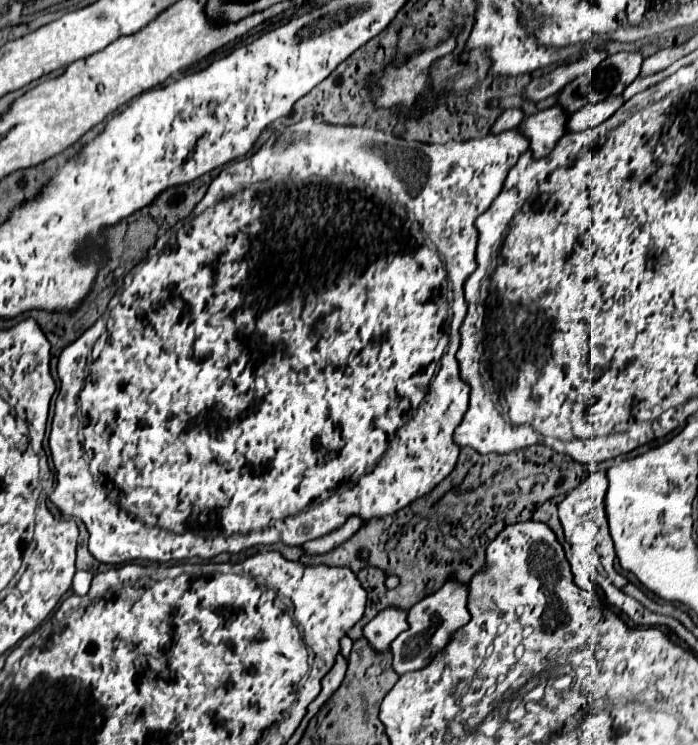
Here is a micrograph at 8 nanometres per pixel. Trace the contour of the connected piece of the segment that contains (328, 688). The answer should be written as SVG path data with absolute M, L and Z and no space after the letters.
M339 654L337 656L337 662L335 662L335 666L331 668L331 672L323 678L323 690L325 690L325 696L331 696L339 686L341 686L341 682L343 682L343 676L345 676L345 670L347 670L347 660Z

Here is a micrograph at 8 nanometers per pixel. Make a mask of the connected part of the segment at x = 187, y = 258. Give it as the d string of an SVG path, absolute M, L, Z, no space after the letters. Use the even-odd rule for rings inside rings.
M307 120L307 122L293 124L293 128L291 128L291 132L287 136L275 134L273 136L273 144L271 144L271 138L269 138L263 144L263 148L257 154L253 154L249 160L245 158L245 160L235 162L229 168L223 168L221 174L211 182L205 198L193 210L195 214L191 218L183 220L183 226L165 242L165 246L161 250L153 250L153 254L147 258L143 268L133 276L131 286L123 290L119 304L109 312L105 332L99 336L99 340L97 340L97 324L95 324L81 338L77 338L73 344L69 344L69 348L65 348L61 352L61 356L59 356L61 390L59 390L59 396L57 396L57 408L55 408L51 436L49 436L49 448L51 448L51 456L53 456L53 466L55 466L55 472L57 472L57 486L51 492L49 500L59 508L61 516L83 520L83 524L85 524L85 528L89 532L89 552L99 562L125 564L125 562L131 562L131 560L151 560L151 562L171 562L171 560L189 560L189 558L209 560L209 558L213 558L213 556L217 556L221 552L237 554L239 550L255 546L255 544L283 542L283 544L289 544L289 546L303 546L309 540L315 540L319 536L325 536L325 534L333 532L335 528L339 528L353 514L359 514L365 522L375 518L375 516L393 514L393 512L401 510L403 506L411 504L413 500L429 494L445 476L449 476L451 470L455 468L455 462L457 462L457 456L459 456L459 446L455 446L455 442L453 442L453 432L461 424L461 420L463 420L463 416L467 412L467 404L469 404L469 386L459 378L459 364L457 364L455 352L459 350L459 326L461 326L461 322L463 322L463 318L467 314L467 302L465 302L465 296L463 296L463 282L465 282L465 276L469 276L469 272L475 270L477 230L475 230L473 222L499 196L509 168L517 162L519 154L523 154L527 148L529 148L529 140L519 132L519 128L501 132L497 136L489 134L485 138L467 140L467 142L421 144L421 142L409 142L409 140L397 138L393 134L385 134L381 130L375 130L375 128L331 126L331 124L323 124L323 122L321 124L319 122L309 124L309 120ZM307 172L311 176L309 190L303 188ZM447 278L451 282L451 292L453 292L453 302L451 302L453 316L449 320L449 328L447 328L447 306L449 306L447 304L447 290L449 290Z

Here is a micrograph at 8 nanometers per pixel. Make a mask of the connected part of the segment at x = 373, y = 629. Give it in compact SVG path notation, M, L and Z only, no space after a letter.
M387 608L381 614L377 614L367 626L365 626L365 638L369 640L369 646L375 652L385 652L391 642L407 628L407 612L399 608Z

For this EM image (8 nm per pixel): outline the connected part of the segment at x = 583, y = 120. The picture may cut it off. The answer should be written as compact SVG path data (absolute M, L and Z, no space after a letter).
M613 96L613 100L601 100L601 104L587 104L585 108L581 108L581 112L575 112L569 118L567 130L581 132L587 128L595 128L601 122L605 122L607 118L611 118L613 112L617 112L623 104L625 104L625 98L621 98L621 96Z

